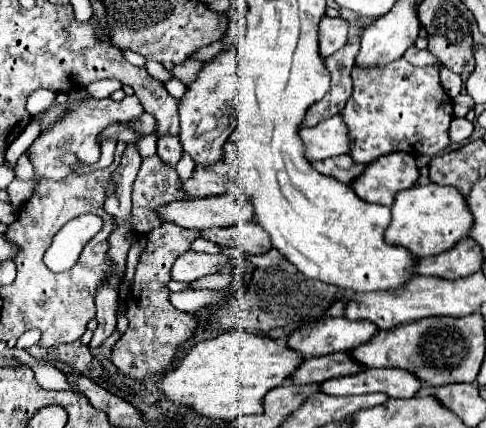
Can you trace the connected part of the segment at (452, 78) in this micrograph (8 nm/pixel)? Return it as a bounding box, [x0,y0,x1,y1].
[441,65,463,98]

